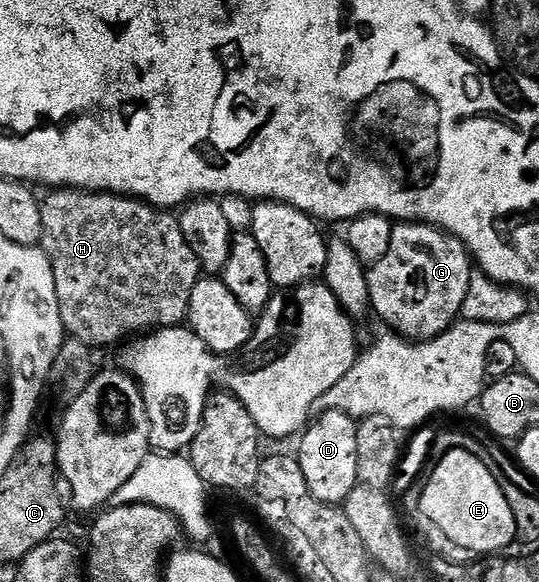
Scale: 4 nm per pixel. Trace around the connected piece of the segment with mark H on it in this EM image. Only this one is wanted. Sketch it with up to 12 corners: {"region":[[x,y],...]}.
{"region":[[54,190],[58,321],[97,350],[189,317],[173,215]]}

